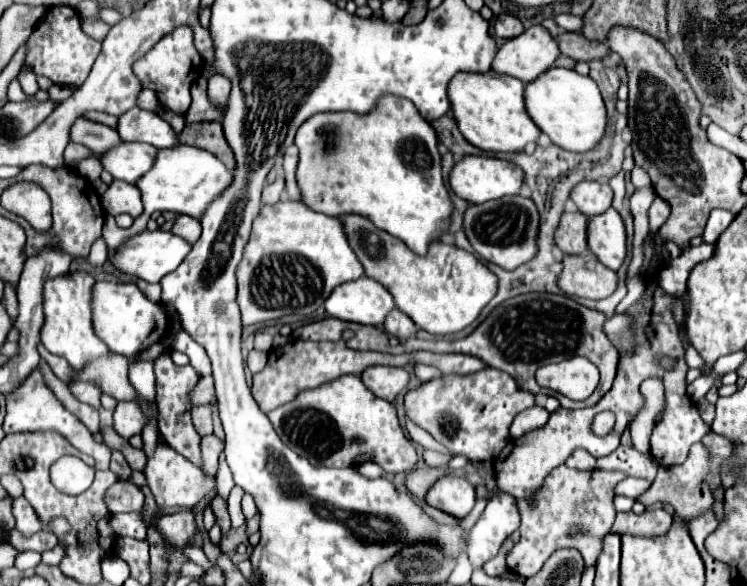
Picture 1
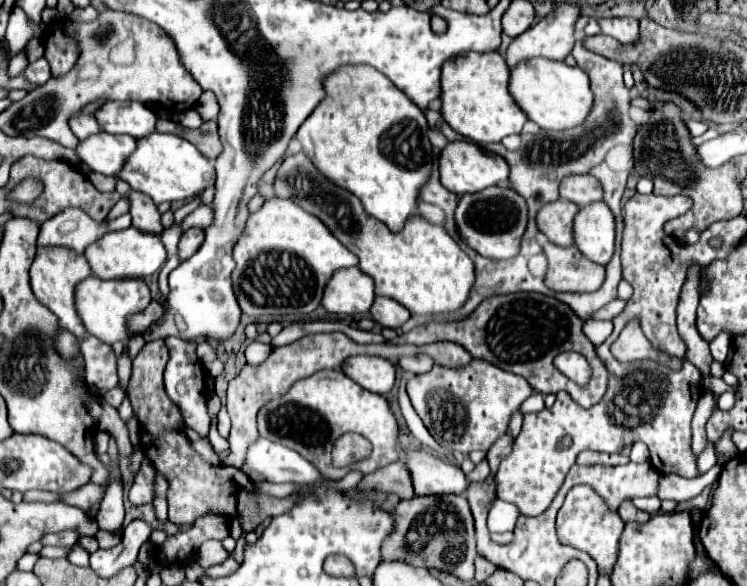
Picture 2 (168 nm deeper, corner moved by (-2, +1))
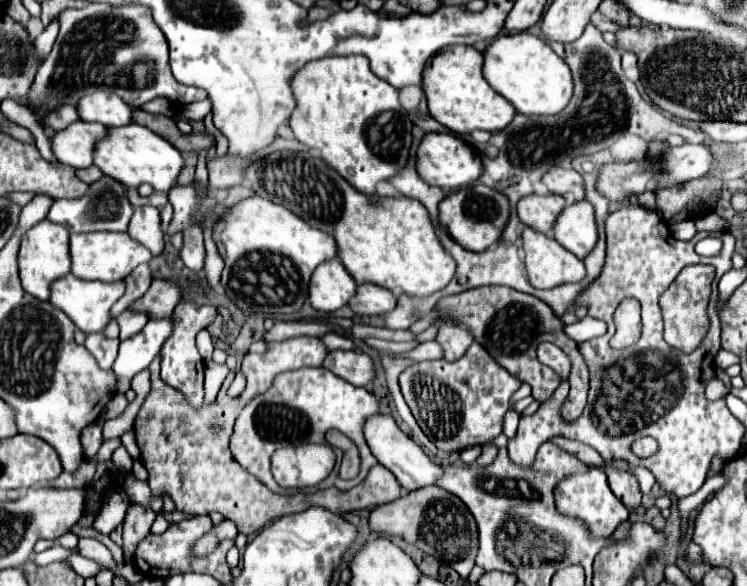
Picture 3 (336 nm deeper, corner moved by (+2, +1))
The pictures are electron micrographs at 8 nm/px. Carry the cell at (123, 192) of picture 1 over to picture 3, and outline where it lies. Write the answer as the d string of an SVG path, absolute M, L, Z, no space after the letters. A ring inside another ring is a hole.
M152 205L134 207L134 215L130 219L128 233L132 239L142 243L152 251L152 255L158 255L164 249L164 233L160 229L160 213Z

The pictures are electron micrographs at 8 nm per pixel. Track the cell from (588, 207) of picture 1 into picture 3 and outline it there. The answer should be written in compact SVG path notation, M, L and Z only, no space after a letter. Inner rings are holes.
M552 167L544 177L542 177L544 185L550 189L550 193L554 195L566 195L572 193L576 197L576 201L584 199L584 179L580 173L576 173L574 169L562 169L562 167Z

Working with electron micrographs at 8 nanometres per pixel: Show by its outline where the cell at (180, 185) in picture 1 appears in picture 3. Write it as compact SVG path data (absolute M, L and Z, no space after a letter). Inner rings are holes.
M132 123L130 127L110 129L110 139L104 139L98 145L94 165L98 165L104 175L120 181L126 187L140 187L148 183L154 187L154 191L168 193L184 169L184 157L158 133L138 123Z

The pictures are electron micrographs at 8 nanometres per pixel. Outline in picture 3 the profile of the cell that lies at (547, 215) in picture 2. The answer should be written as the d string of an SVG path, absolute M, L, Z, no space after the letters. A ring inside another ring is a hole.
M528 195L518 201L516 211L524 225L528 225L534 231L540 231L544 235L550 235L556 219L564 207L566 207L566 201L560 195L548 195L548 197Z

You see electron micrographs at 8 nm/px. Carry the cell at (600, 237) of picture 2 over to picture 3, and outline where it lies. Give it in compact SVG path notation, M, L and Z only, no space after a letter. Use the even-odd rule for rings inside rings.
M588 201L568 205L558 217L558 223L554 225L554 239L562 247L572 251L578 259L588 257L598 243L594 207Z

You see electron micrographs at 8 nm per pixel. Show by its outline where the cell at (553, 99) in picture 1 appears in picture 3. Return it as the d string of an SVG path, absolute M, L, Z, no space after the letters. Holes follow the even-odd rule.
M502 33L484 53L484 77L522 115L558 115L574 97L574 79L568 63L560 59L540 37L522 33Z

